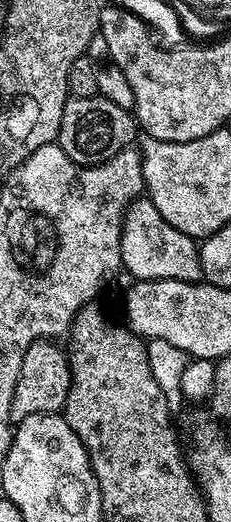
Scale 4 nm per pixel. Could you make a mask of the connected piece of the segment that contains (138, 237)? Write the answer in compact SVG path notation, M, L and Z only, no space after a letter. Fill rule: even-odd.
M140 197L131 204L122 223L122 240L120 241L122 267L135 280L175 279L185 283L196 283L203 278L202 256L195 240L180 233L164 217L160 217L160 209L149 197Z

